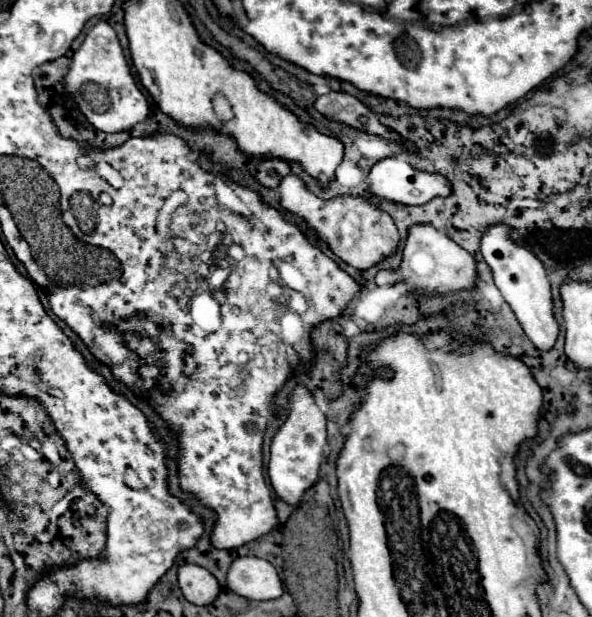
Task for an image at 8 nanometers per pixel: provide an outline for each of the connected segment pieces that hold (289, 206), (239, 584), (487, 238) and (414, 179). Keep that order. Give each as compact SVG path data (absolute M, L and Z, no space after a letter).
M287 176L279 184L279 206L285 212L301 216L307 226L315 230L321 240L325 240L335 256L357 270L369 270L383 258L391 256L399 246L399 232L391 216L369 204L365 198L339 196L333 200L321 200L309 192L297 176Z
M246 556L234 560L233 584L229 590L249 600L273 600L283 594L283 584L277 576L277 570L261 558Z
M503 224L491 226L483 234L481 254L493 270L495 286L503 294L505 302L511 306L511 310L517 316L517 320L519 320L523 332L527 334L527 338L535 344L537 350L541 350L541 352L551 350L557 342L557 336L559 336L559 322L557 322L555 312L553 312L551 284L549 284L547 272L541 266L541 262L535 258L535 254L529 248L517 246L509 238L509 228L503 226Z
M385 158L381 162L377 162L371 172L369 172L369 194L379 198L379 200L387 200L393 204L403 204L403 206L419 206L429 202L435 196L447 196L451 194L451 186L449 182L441 176L441 174L427 174L427 172L419 172L415 168L411 168L409 162L399 160L399 158Z

